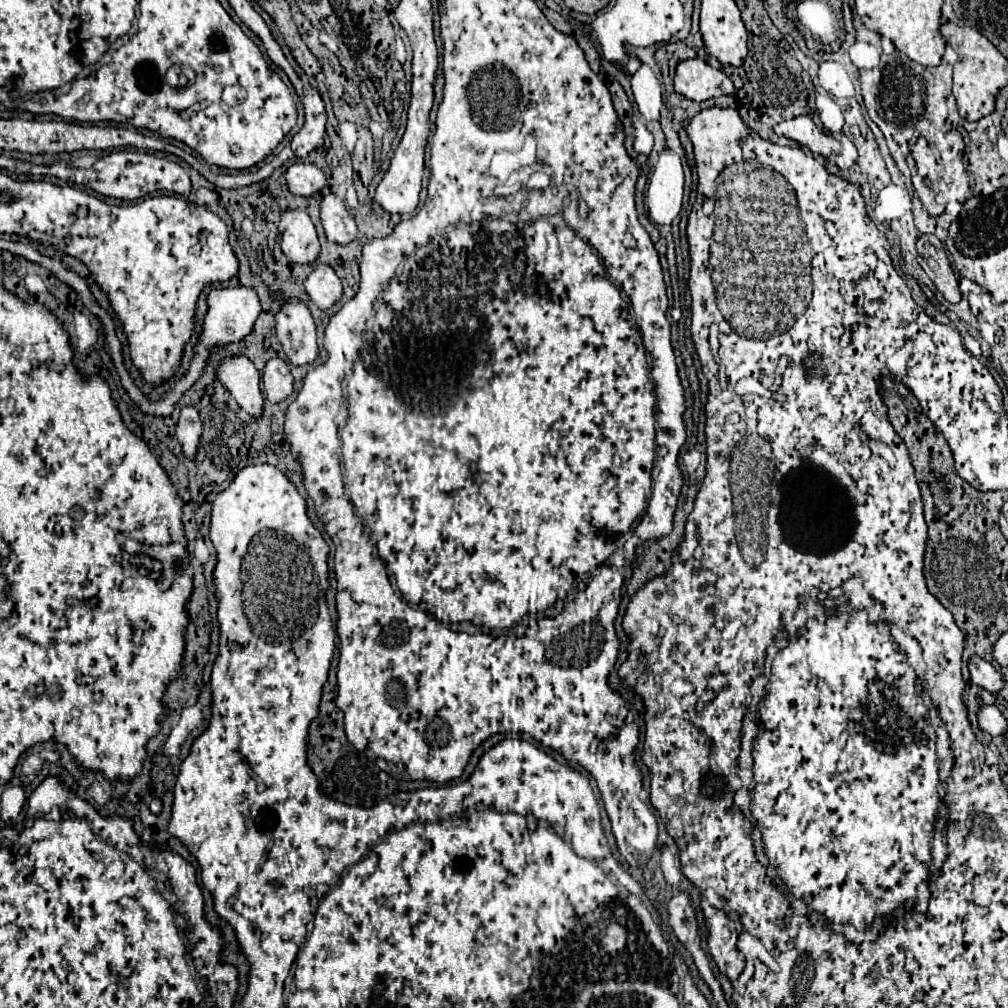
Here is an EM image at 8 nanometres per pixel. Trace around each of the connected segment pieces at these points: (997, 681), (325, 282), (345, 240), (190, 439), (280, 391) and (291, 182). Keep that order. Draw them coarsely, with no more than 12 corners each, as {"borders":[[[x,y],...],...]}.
{"borders":[[[980,657],[970,661],[972,683],[998,695],[1002,673]],[[316,265],[304,285],[310,301],[330,309],[342,283],[328,265]],[[340,197],[322,199],[320,219],[328,241],[348,245],[356,223]],[[194,407],[180,413],[176,437],[194,461],[202,421]],[[282,359],[264,367],[264,395],[280,403],[292,395],[292,375]],[[294,163],[286,171],[288,191],[310,197],[326,185],[312,163]]]}

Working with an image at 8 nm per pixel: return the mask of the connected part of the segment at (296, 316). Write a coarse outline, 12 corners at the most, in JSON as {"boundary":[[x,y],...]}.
{"boundary":[[302,301],[284,303],[276,335],[292,365],[318,359],[316,325]]}

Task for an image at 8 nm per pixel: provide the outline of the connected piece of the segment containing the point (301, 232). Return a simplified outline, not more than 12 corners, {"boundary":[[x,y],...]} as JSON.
{"boundary":[[286,211],[280,247],[292,263],[312,265],[320,253],[306,211]]}

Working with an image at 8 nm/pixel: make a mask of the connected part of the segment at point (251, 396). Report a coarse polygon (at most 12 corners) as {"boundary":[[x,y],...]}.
{"boundary":[[248,357],[222,359],[218,377],[250,417],[262,415],[260,373]]}

